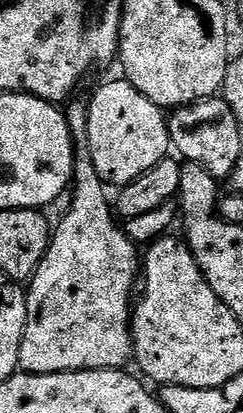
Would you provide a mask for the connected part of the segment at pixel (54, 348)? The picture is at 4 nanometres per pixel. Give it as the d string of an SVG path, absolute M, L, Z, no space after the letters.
M85 99L77 100L65 109L68 130L74 139L72 210L68 210L68 214L53 229L50 248L28 281L28 318L18 359L18 367L23 372L52 374L93 368L125 369L129 365L126 363L131 363L134 355L132 297L140 280L140 252L126 235L125 227L116 219L111 201L110 204L106 201L108 185L100 178L100 174L96 174L96 162L92 162L88 142L90 106Z

